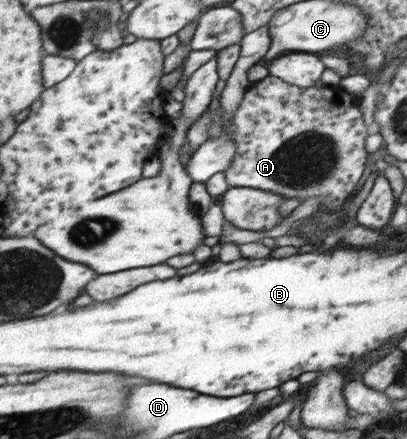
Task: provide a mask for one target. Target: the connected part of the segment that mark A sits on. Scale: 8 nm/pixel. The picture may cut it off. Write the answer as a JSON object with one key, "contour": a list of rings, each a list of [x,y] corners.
{"contour":[[[266,76],[263,80],[254,84],[246,93],[244,99],[240,102],[239,108],[232,117],[232,139],[236,142],[237,152],[235,153],[231,166],[225,171],[227,182],[231,187],[251,187],[262,191],[276,192],[287,198],[297,197],[303,203],[308,197],[320,196],[320,210],[338,211],[343,208],[348,199],[354,195],[356,183],[360,181],[360,177],[366,173],[366,162],[368,161],[368,151],[366,151],[366,137],[371,133],[370,127],[366,127],[364,123],[364,115],[359,107],[360,97],[356,97],[344,90],[341,85],[334,87],[325,85],[322,89],[312,86],[310,88],[297,87],[295,84],[287,83],[276,76]]]}

